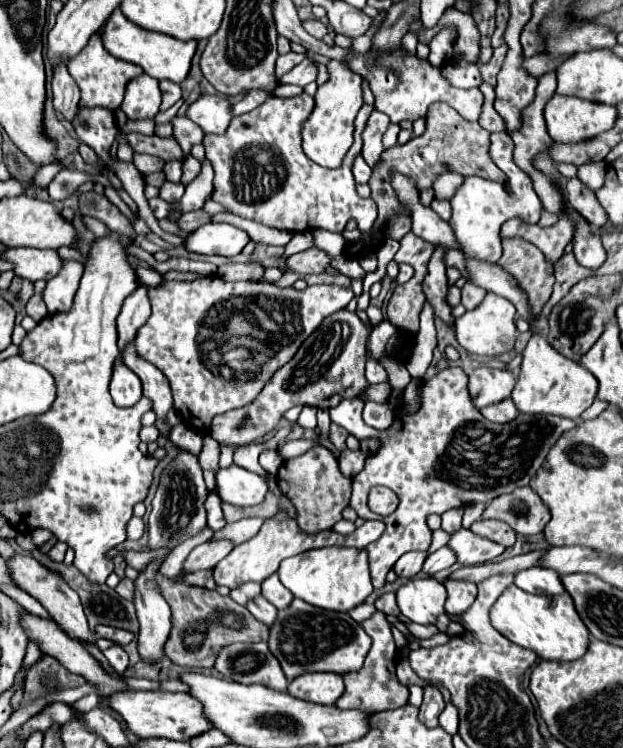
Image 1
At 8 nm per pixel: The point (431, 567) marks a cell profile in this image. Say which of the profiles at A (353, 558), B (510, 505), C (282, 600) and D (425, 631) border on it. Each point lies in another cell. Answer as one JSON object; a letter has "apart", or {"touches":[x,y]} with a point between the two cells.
{"A":"apart","B":"apart","C":"apart","D":"apart"}

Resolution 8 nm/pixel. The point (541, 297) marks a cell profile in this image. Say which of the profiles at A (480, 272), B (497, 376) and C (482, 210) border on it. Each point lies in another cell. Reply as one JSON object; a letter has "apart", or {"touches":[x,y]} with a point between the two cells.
{"A":{"touches":[520,288]},"B":"apart","C":{"touches":[500,251]}}

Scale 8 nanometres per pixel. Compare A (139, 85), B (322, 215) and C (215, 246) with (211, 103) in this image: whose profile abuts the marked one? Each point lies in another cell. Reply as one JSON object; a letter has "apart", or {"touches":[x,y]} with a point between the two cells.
{"A":"apart","B":{"touches":[224,131]},"C":"apart"}

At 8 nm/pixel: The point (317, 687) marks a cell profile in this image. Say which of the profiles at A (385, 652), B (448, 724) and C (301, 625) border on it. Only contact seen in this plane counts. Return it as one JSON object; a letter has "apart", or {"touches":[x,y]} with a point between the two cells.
{"A":{"touches":[343,690]},"B":"apart","C":{"touches":[317,671]}}

